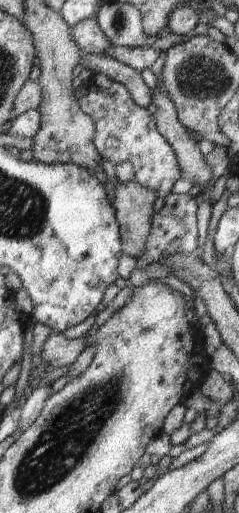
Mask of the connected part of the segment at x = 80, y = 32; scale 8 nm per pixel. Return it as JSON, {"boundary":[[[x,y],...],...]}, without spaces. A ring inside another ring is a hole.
{"boundary":[[[82,20],[71,27],[72,40],[82,53],[105,56],[113,44],[106,42],[105,34],[98,26],[97,20]]]}

